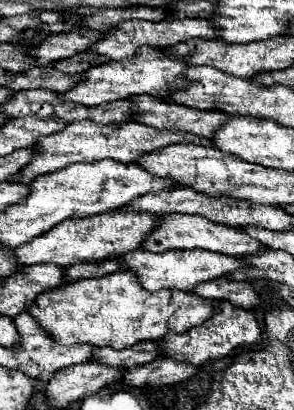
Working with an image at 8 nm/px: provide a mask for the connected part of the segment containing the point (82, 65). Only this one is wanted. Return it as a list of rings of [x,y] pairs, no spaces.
[[[85,50],[85,52],[73,54],[71,58],[55,62],[55,68],[61,70],[61,72],[67,72],[67,74],[83,74],[85,70],[89,70],[91,66],[101,64],[101,62],[109,62],[109,60],[103,58],[103,56],[99,56],[99,54],[91,54],[91,52]]]

